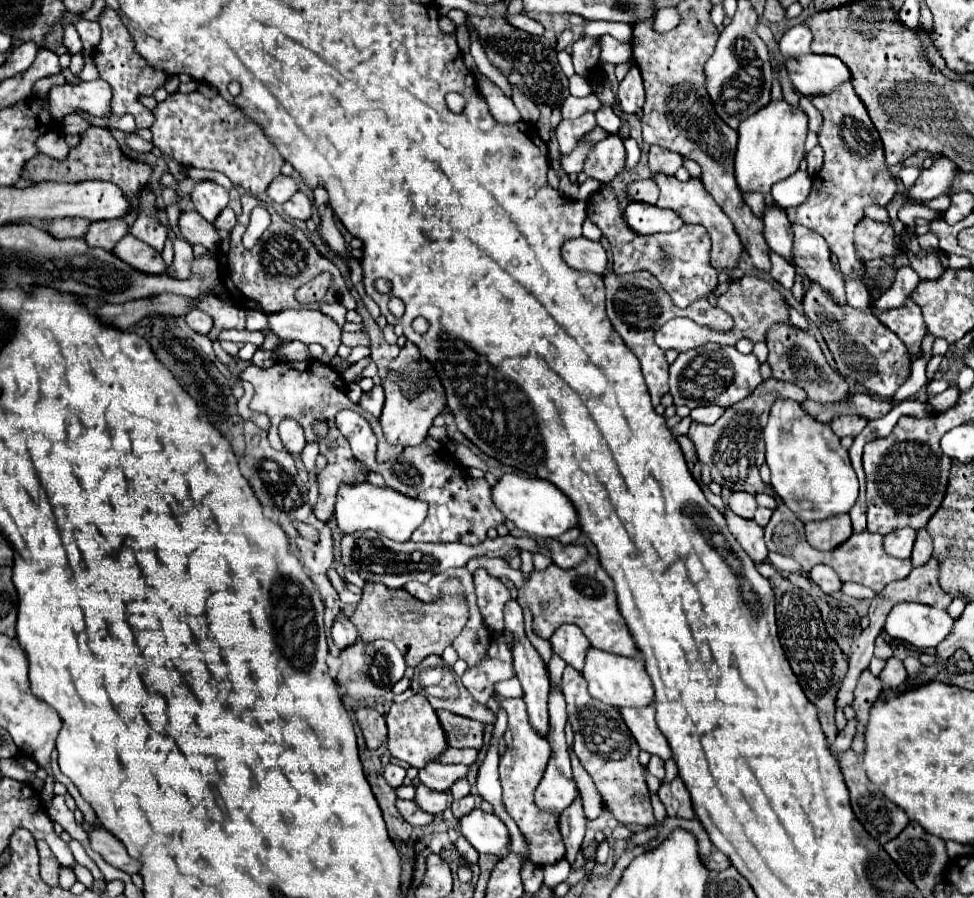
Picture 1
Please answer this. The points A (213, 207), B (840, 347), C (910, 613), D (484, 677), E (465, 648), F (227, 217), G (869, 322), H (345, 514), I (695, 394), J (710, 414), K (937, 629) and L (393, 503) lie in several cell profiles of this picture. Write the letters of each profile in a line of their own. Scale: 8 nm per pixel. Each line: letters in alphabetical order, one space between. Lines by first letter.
A
B G
C K
D
E
F
H L
I
J

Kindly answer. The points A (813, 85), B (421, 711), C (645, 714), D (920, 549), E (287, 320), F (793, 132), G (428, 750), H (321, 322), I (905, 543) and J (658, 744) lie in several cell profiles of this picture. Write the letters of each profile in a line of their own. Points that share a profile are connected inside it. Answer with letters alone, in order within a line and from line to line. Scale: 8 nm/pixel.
A
B G
C J
D
E H
F
I

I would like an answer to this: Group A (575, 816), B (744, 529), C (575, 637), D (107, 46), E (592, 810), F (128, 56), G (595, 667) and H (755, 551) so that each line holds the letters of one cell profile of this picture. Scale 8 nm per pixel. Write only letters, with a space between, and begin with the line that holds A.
A
B H
C
D F
E
G

